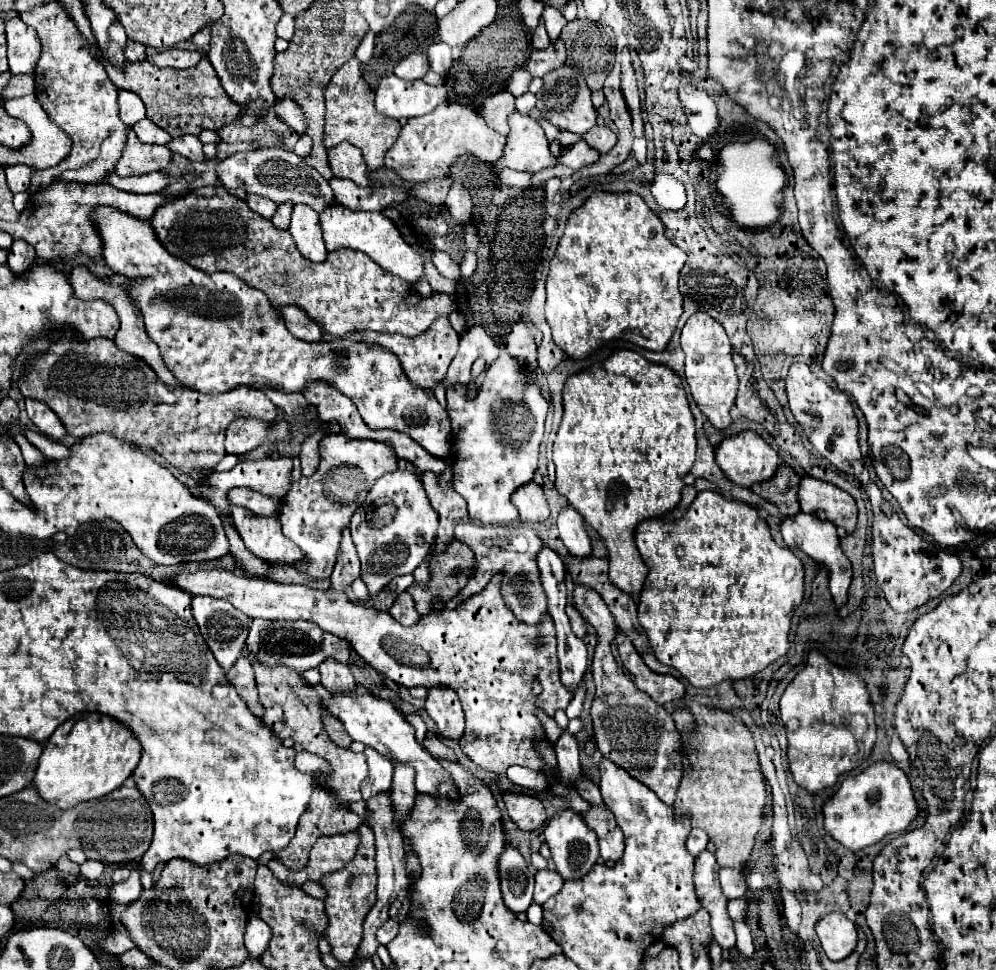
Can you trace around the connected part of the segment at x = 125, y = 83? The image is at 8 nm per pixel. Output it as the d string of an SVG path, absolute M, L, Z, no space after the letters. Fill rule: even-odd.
M103 58L101 62L109 72L111 82L117 88L135 92L147 108L147 118L153 120L157 126L161 126L173 138L183 134L197 136L205 128L219 130L221 126L231 124L241 114L241 106L235 100L229 100L207 58L203 58L197 66L185 70L159 68L149 62L137 62L137 64L127 64L125 70L121 72L117 68L111 68L111 64L105 62Z

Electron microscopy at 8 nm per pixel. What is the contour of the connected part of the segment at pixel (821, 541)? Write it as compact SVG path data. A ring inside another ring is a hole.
M799 512L799 514L789 516L789 518L785 518L781 522L781 534L783 534L783 540L785 540L785 544L789 548L803 550L809 558L813 558L815 562L819 562L829 572L829 590L831 590L833 602L835 602L837 608L845 606L845 602L847 602L847 590L849 590L851 578L853 578L853 570L851 570L849 558L841 550L835 524L833 522L827 522L827 520L819 520L813 514Z

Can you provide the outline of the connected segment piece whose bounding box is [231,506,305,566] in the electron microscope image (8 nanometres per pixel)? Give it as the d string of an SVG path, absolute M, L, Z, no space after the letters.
M233 506L231 516L245 546L257 558L289 566L305 558L301 548L297 548L297 544L293 544L289 538L283 536L277 518L261 518L241 506Z

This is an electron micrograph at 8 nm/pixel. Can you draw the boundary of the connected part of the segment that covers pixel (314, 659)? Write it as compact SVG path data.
M253 620L247 646L245 646L245 656L253 662L261 662L269 668L277 666L287 666L293 668L295 672L305 672L309 668L317 668L325 658L333 656L341 662L349 660L351 644L339 636L333 636L325 630L321 630L313 622L297 620L297 622L269 622L269 620Z

